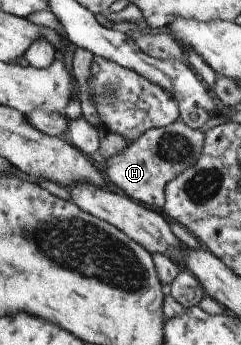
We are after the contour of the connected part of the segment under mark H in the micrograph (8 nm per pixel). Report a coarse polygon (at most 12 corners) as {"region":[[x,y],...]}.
{"region":[[181,119],[105,159],[107,183],[161,211],[204,134]]}

